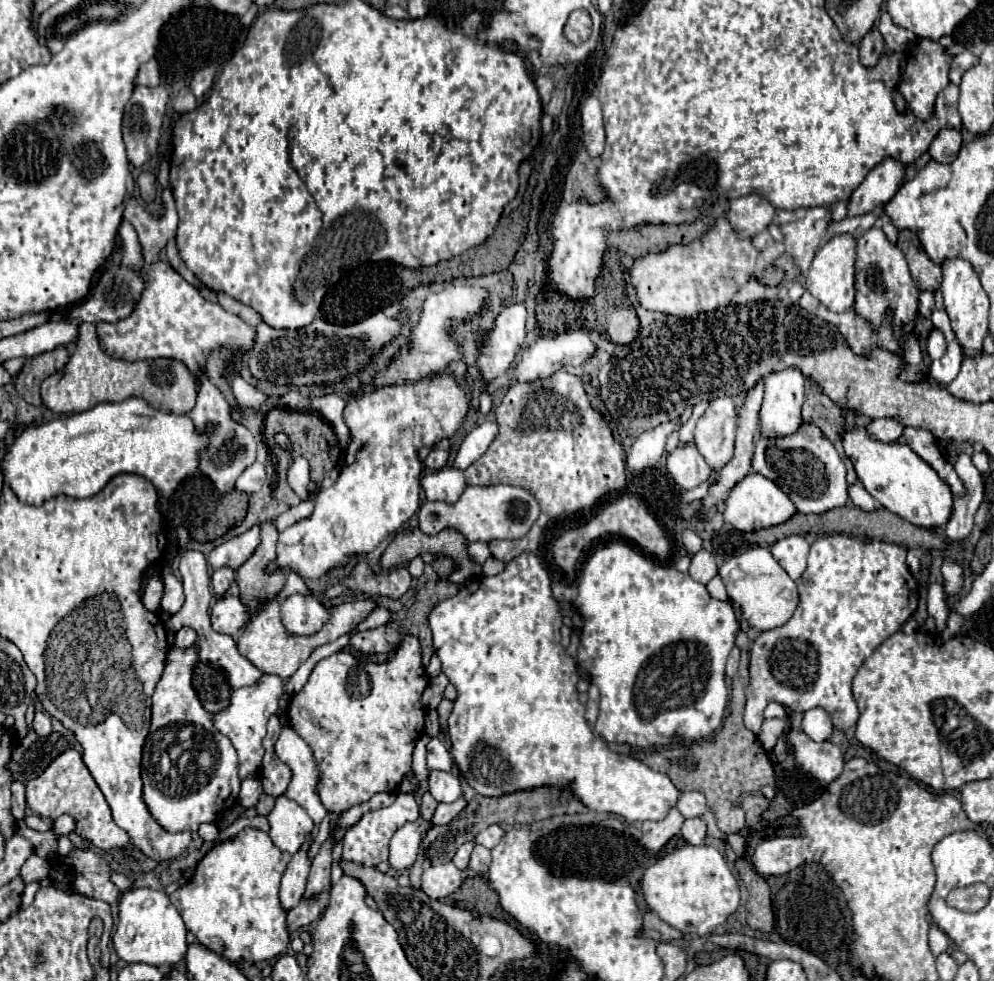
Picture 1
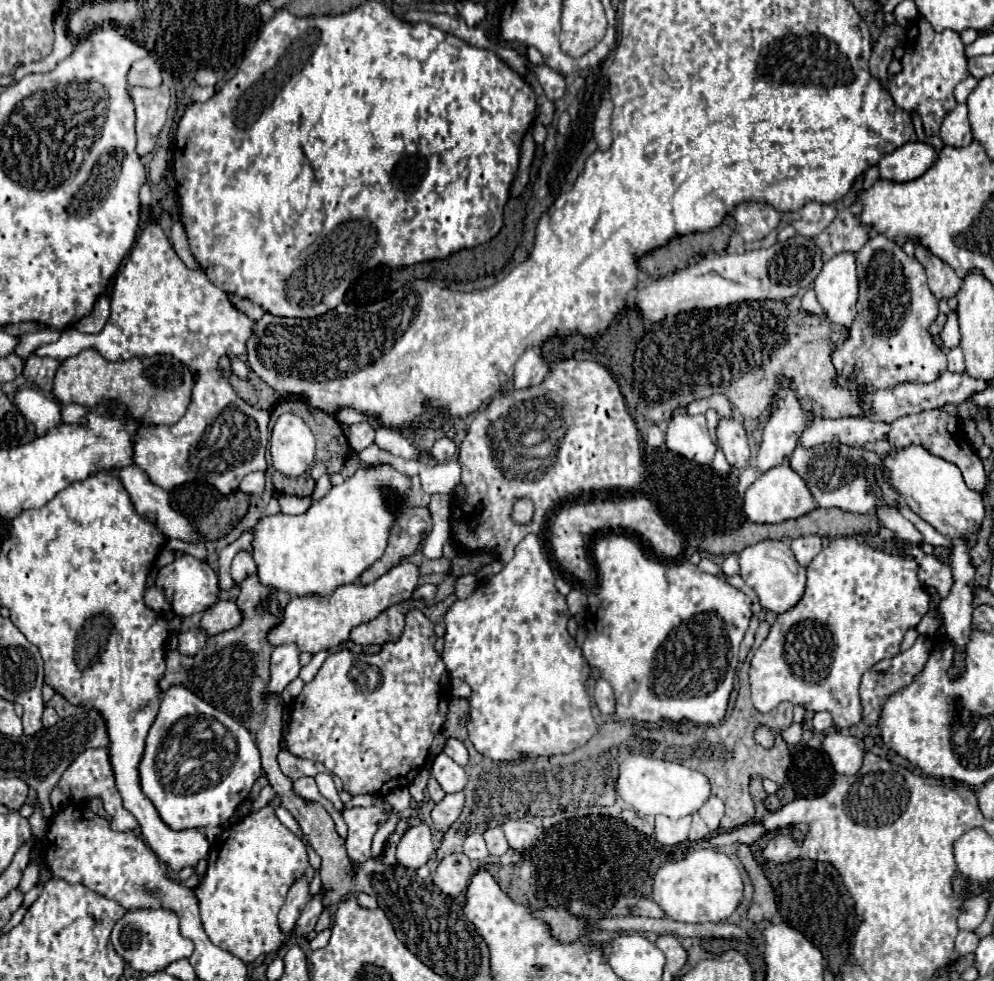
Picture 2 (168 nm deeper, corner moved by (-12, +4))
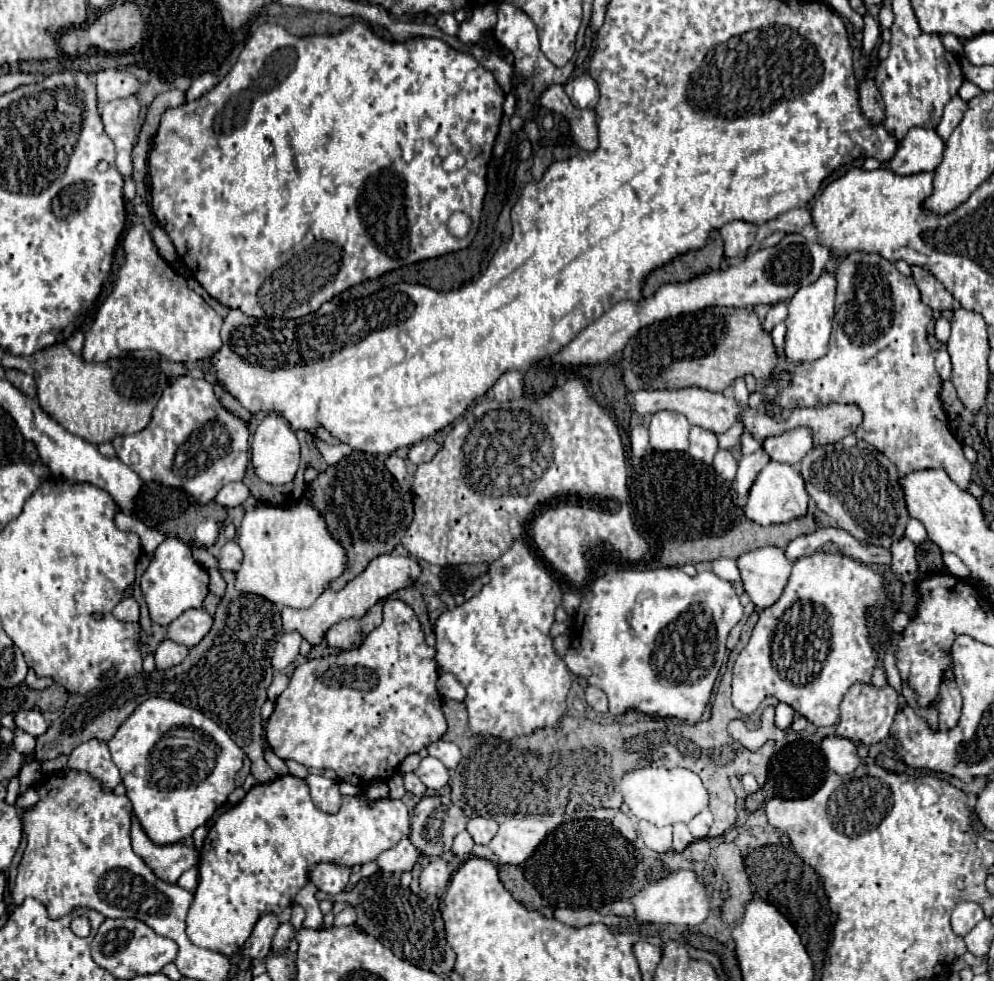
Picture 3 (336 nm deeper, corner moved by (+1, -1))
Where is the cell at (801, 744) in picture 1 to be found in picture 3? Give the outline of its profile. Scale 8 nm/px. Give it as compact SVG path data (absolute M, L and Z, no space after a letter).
M825 738L821 744L827 766L837 774L851 774L859 766L857 746L847 738Z

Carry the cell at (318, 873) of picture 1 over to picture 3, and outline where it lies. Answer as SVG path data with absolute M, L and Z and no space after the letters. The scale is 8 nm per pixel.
M289 922L281 924L281 926L277 928L277 932L275 932L275 936L273 936L271 950L273 950L275 954L277 954L277 952L283 952L293 938L295 938L295 928L293 928Z

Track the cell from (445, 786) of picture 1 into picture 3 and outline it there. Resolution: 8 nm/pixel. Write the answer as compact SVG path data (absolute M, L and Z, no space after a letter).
M425 756L421 760L421 764L417 766L415 774L419 776L419 780L427 786L427 790L431 792L439 792L441 788L447 786L449 782L449 772L447 768L443 766L443 762L439 762L437 758L431 758L431 756Z

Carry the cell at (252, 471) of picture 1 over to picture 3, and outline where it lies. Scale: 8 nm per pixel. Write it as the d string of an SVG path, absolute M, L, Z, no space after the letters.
M229 482L219 490L219 494L215 496L215 502L223 508L235 508L235 506L241 506L247 500L247 496L249 496L249 490L243 482Z

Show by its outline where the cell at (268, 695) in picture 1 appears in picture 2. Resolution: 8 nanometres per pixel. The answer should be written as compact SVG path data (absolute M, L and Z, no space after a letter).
M282 645L272 651L272 675L268 681L268 695L280 695L284 687L298 677L298 649L296 645Z

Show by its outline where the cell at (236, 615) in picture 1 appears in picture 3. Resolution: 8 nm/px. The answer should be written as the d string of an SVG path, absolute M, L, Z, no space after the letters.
M203 608L187 610L179 618L175 618L175 622L171 622L167 626L167 634L173 642L193 648L209 632L211 622L213 622L213 618Z

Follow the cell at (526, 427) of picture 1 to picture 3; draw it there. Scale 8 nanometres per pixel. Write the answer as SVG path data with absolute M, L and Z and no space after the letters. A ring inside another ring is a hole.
M571 378L565 382L561 388L553 388L547 396L539 400L529 400L529 398L519 398L519 400L509 400L509 402L495 402L495 400L479 400L475 406L471 406L459 422L455 422L453 430L447 434L443 442L443 452L439 450L431 462L419 464L415 478L413 478L413 522L403 536L403 546L409 550L411 556L421 558L425 562L437 564L437 566L449 566L449 564L477 564L477 562L487 562L493 564L503 552L511 548L511 542L519 540L523 534L523 522L529 518L529 514L535 510L537 504L549 500L551 496L557 494L581 494L581 496L603 496L603 498L613 499L624 505L628 504L629 493L627 490L627 462L625 462L625 450L623 442L619 436L619 430L615 422L605 414L605 410L587 394L585 386L581 384L579 378ZM515 462L521 468L529 468L529 474L515 476Z

